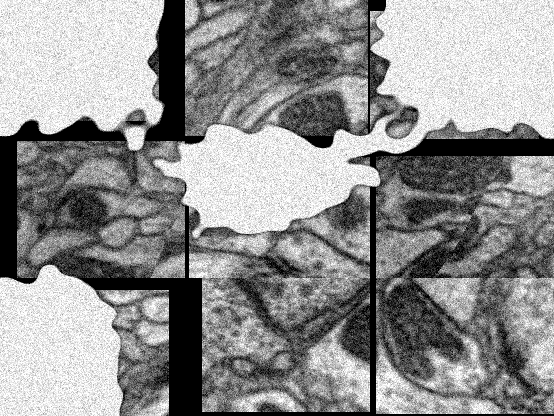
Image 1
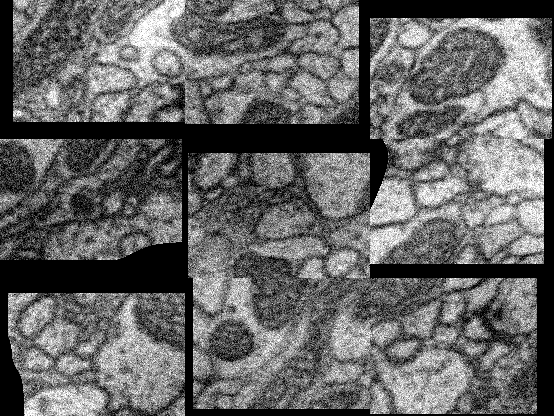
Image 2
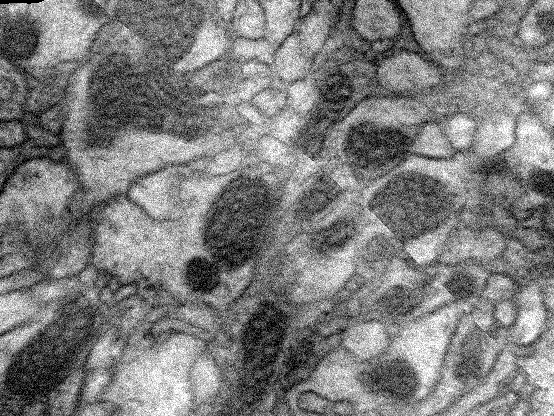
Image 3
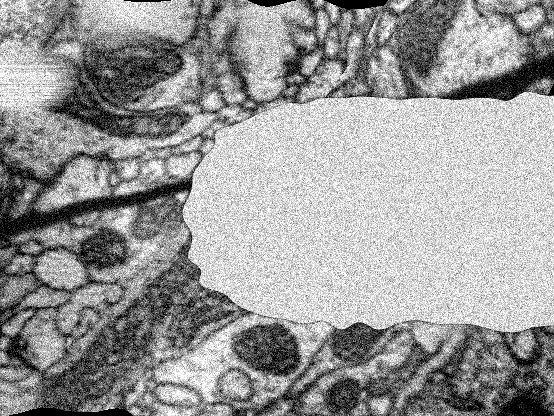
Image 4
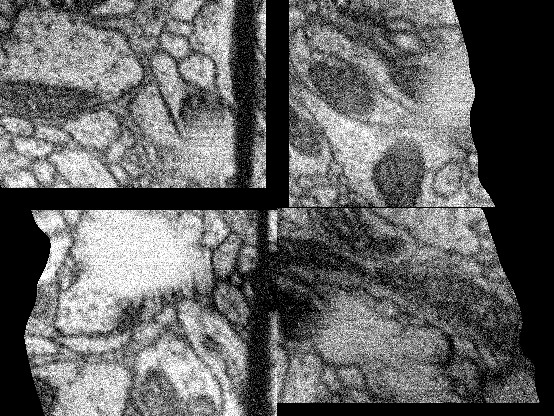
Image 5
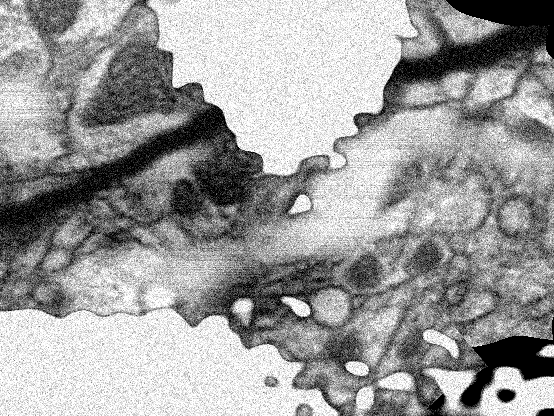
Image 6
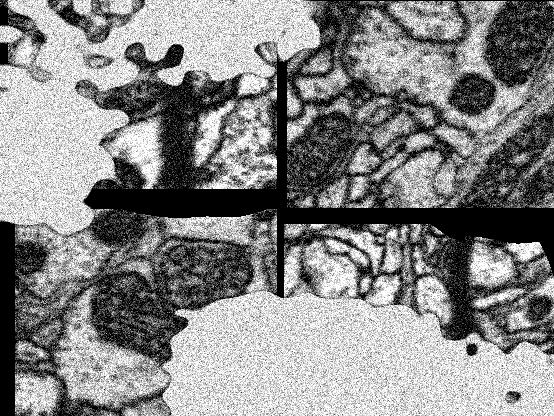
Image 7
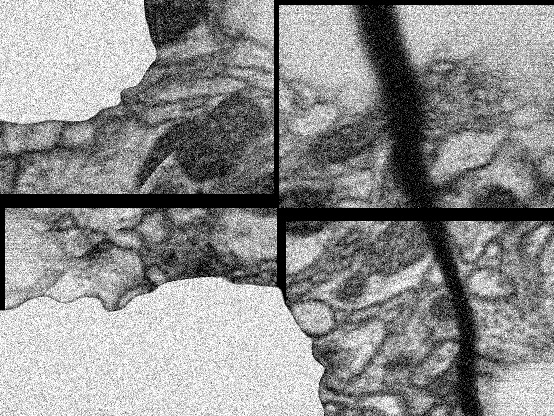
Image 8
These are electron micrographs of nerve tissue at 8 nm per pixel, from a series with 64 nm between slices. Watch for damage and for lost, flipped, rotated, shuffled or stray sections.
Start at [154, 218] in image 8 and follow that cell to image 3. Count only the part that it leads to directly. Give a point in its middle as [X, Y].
[200, 315]

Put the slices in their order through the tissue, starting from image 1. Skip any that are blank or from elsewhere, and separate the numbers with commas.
1, 5, 4, 2, 7, 3, 6, 8

